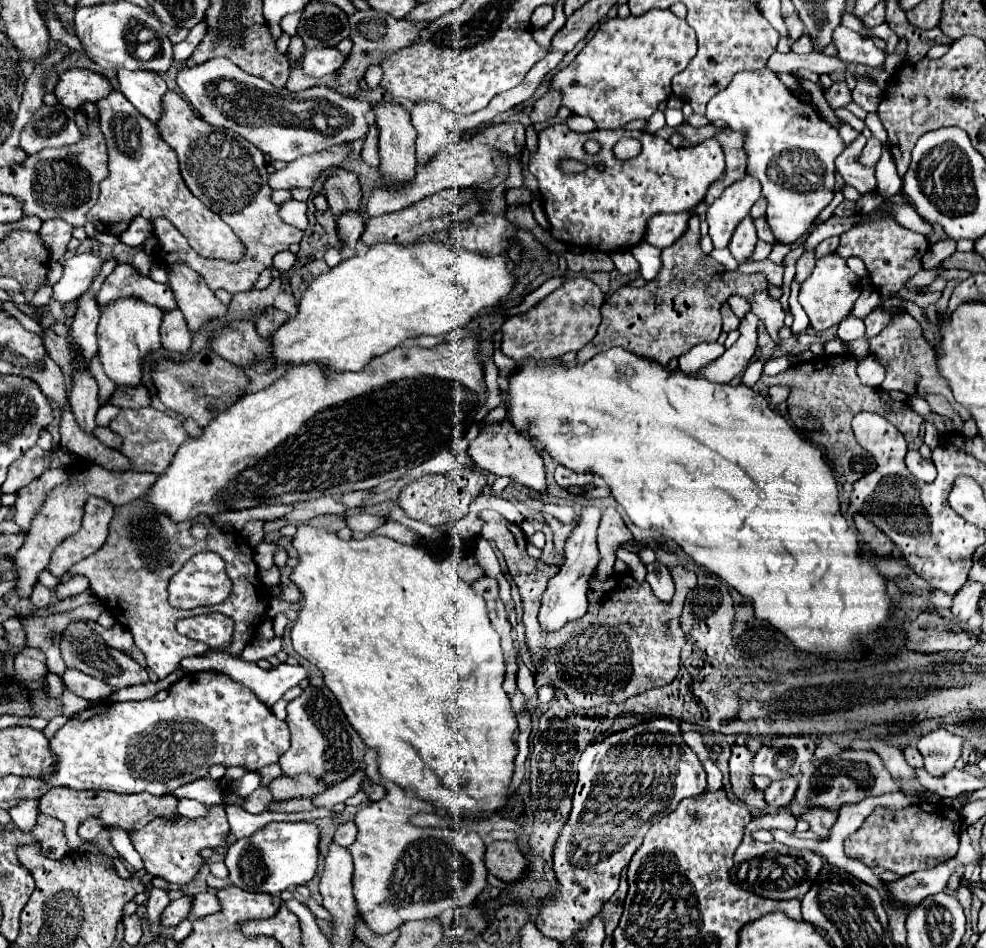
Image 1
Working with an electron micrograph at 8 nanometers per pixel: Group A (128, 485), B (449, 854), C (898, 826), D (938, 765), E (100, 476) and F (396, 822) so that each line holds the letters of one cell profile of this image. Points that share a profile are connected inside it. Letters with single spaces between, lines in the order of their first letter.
A E
B F
C
D

